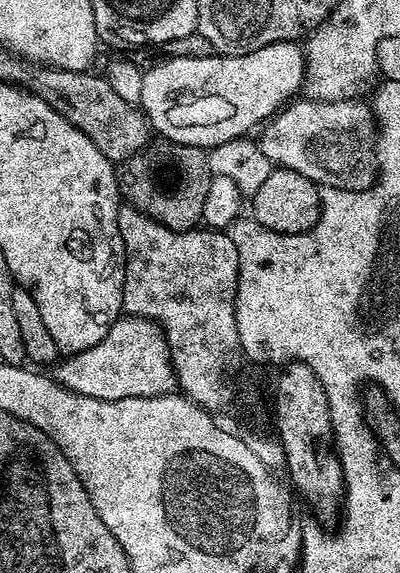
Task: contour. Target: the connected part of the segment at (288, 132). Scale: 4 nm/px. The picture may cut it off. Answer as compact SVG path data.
M300 98L286 104L262 131L263 136L257 139L257 151L268 164L301 173L301 177L309 177L309 181L320 188L339 187L342 191L365 191L373 182L373 172L377 167L375 112L358 98Z

